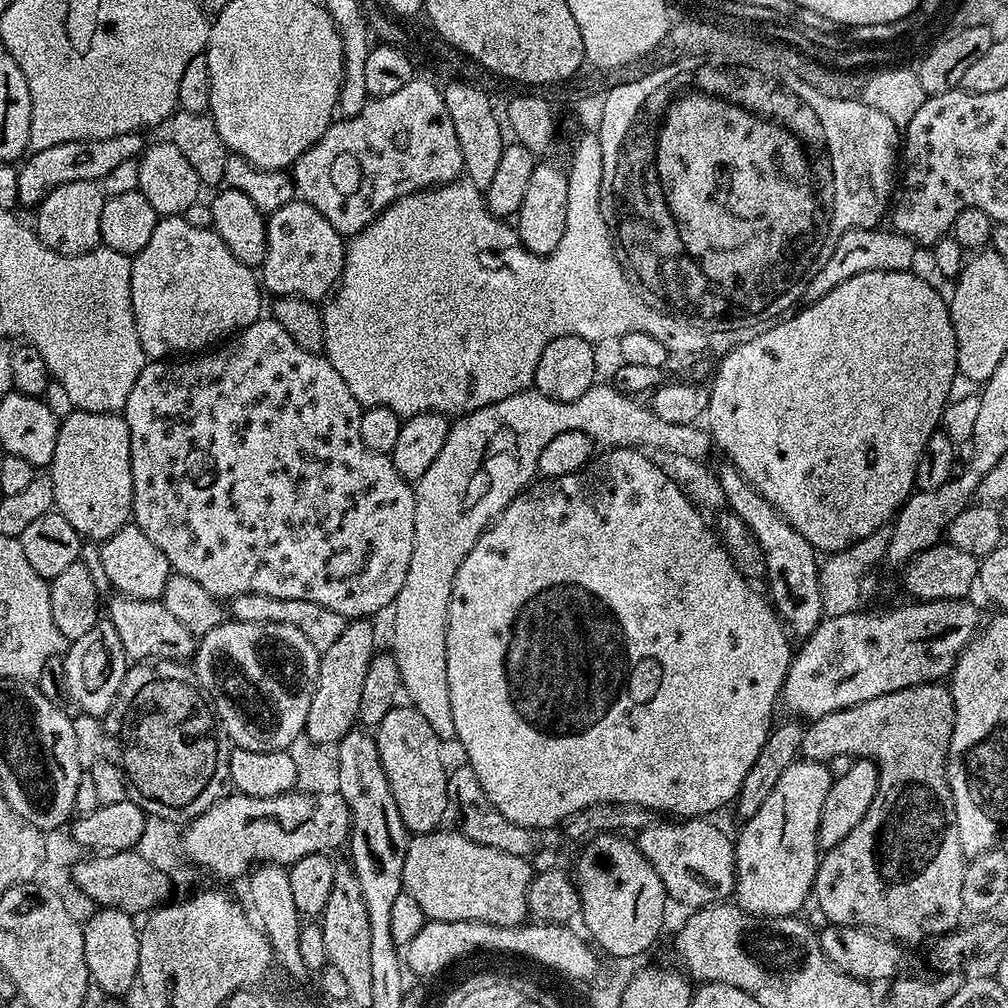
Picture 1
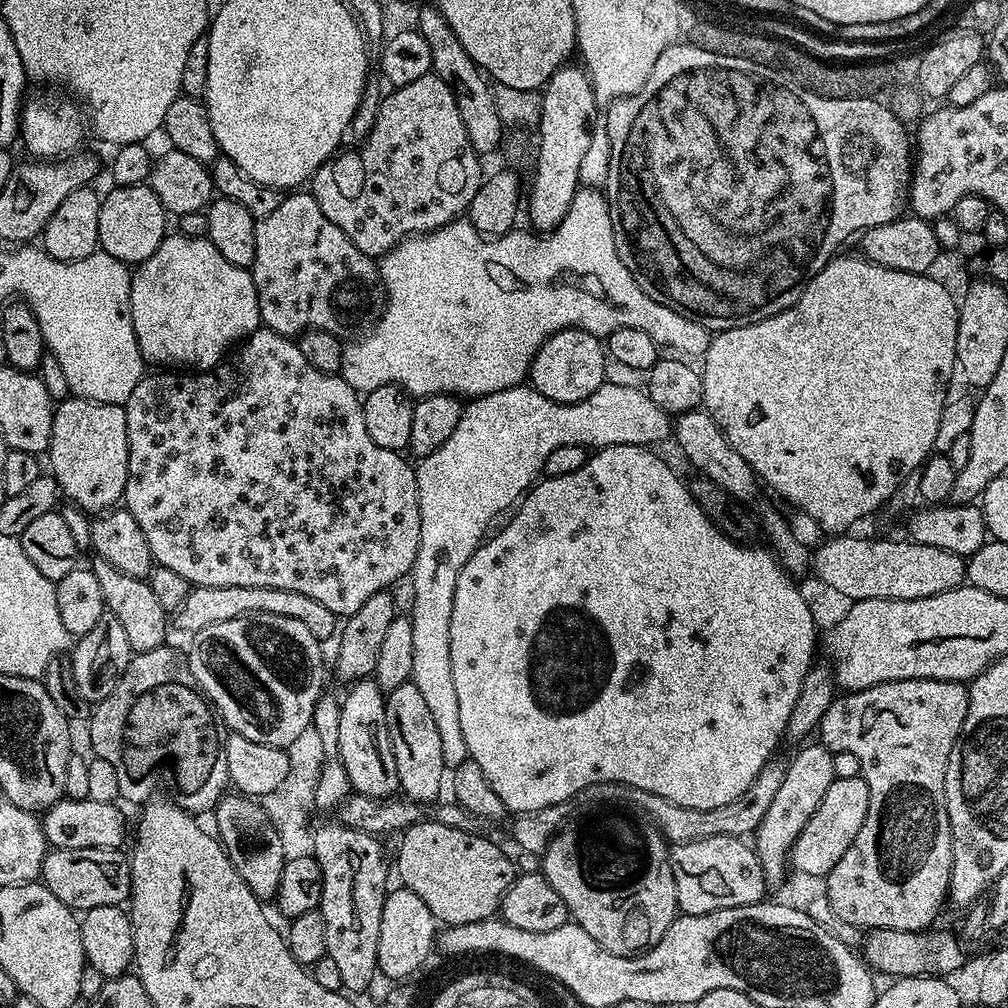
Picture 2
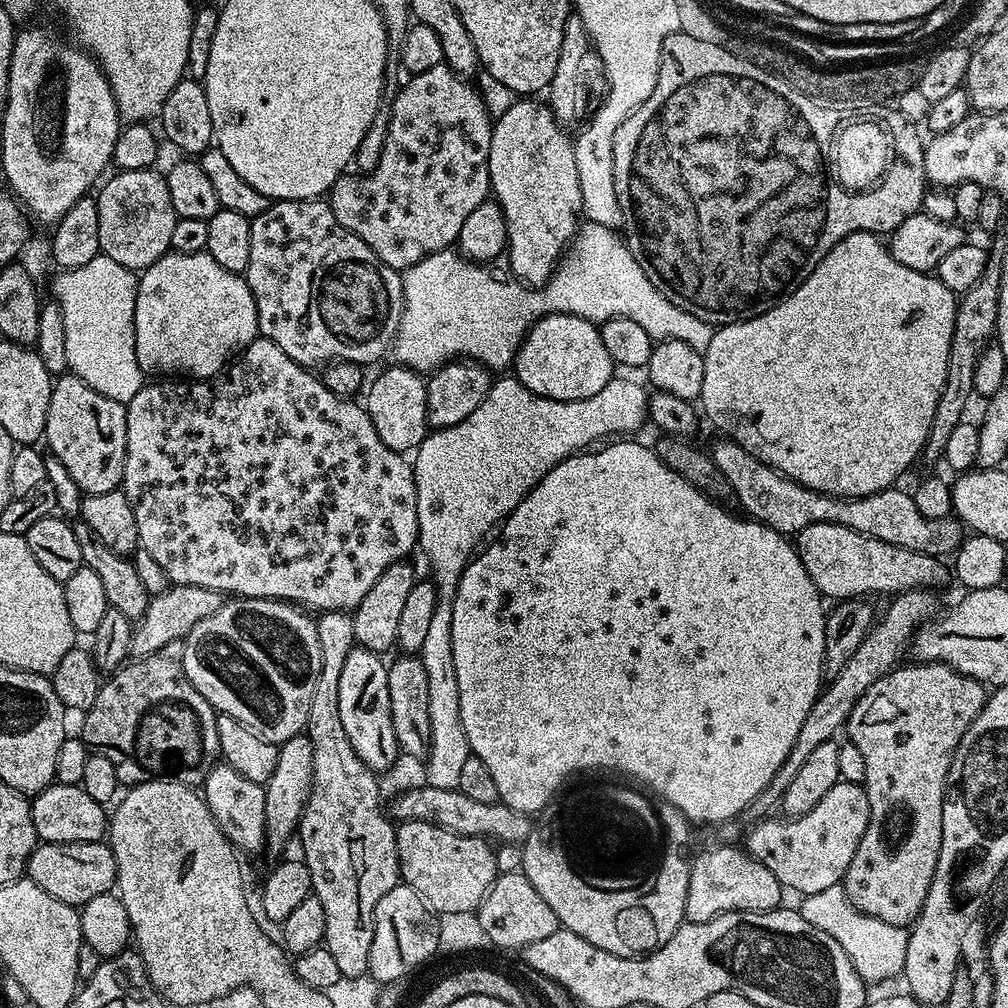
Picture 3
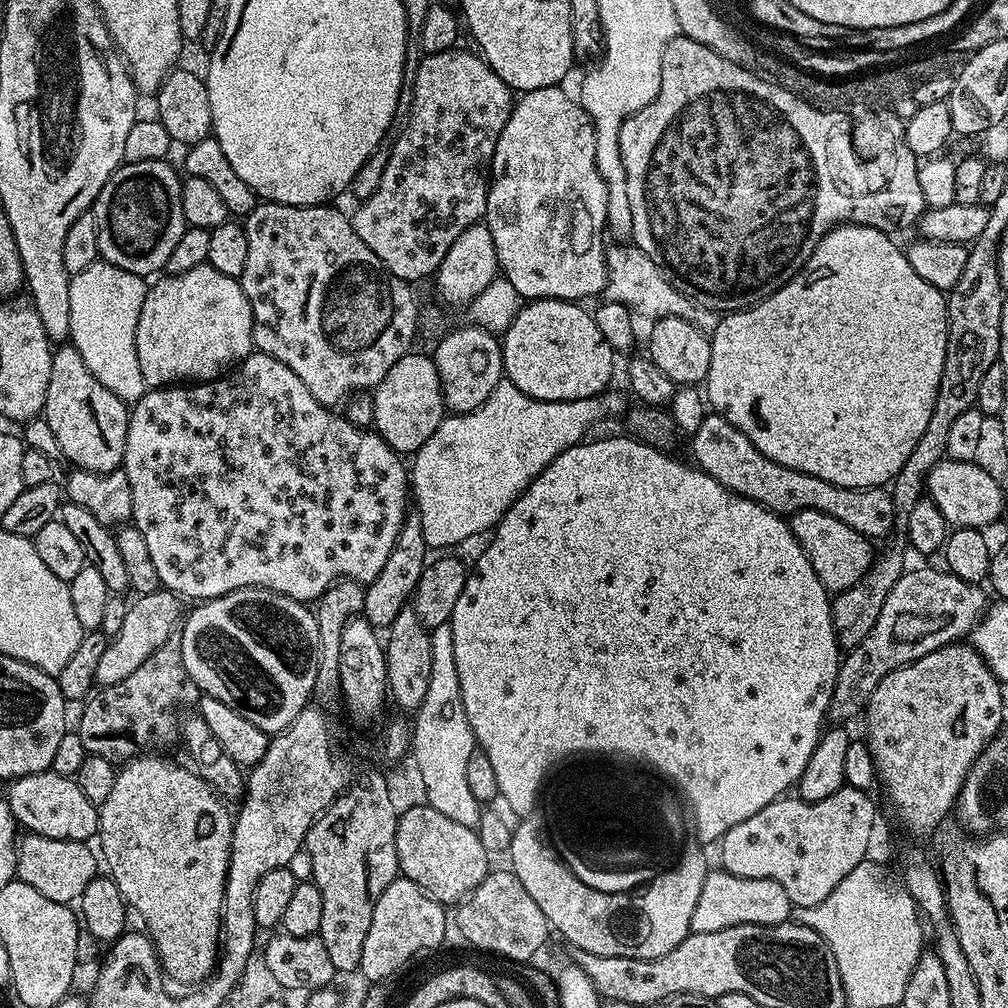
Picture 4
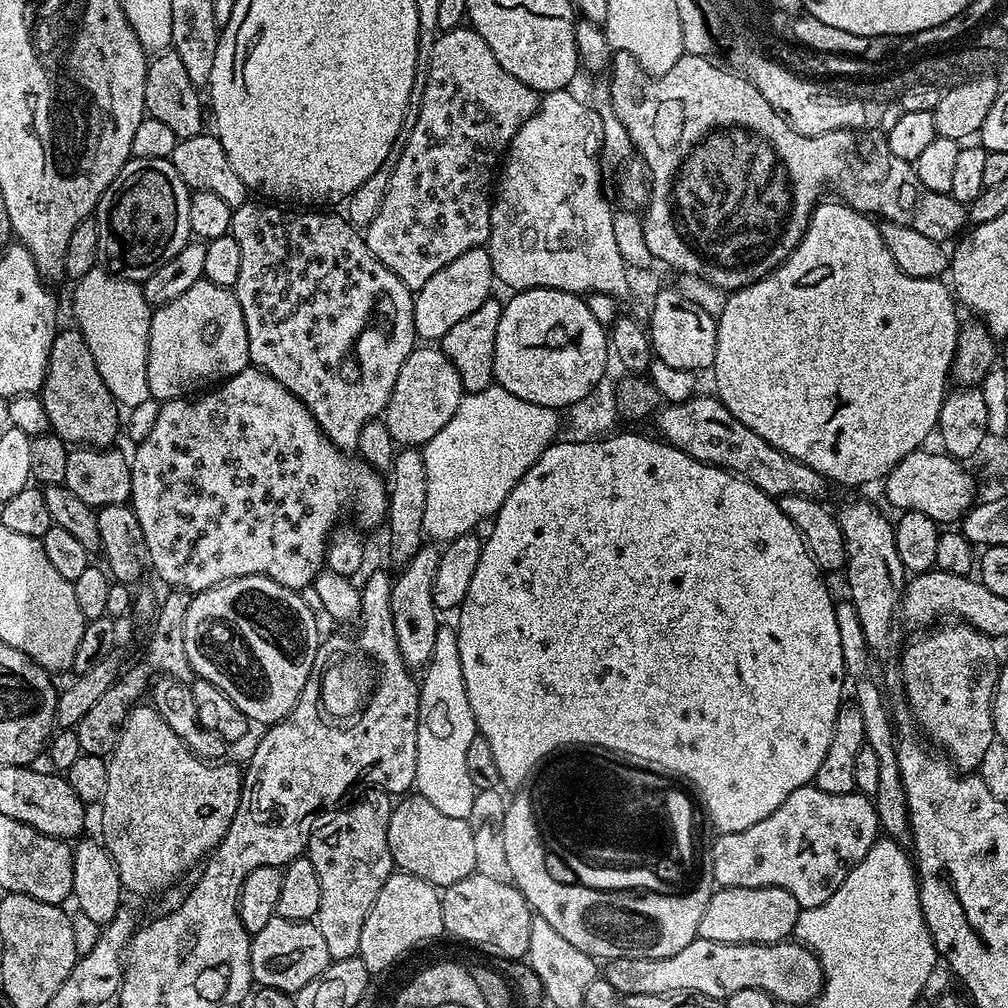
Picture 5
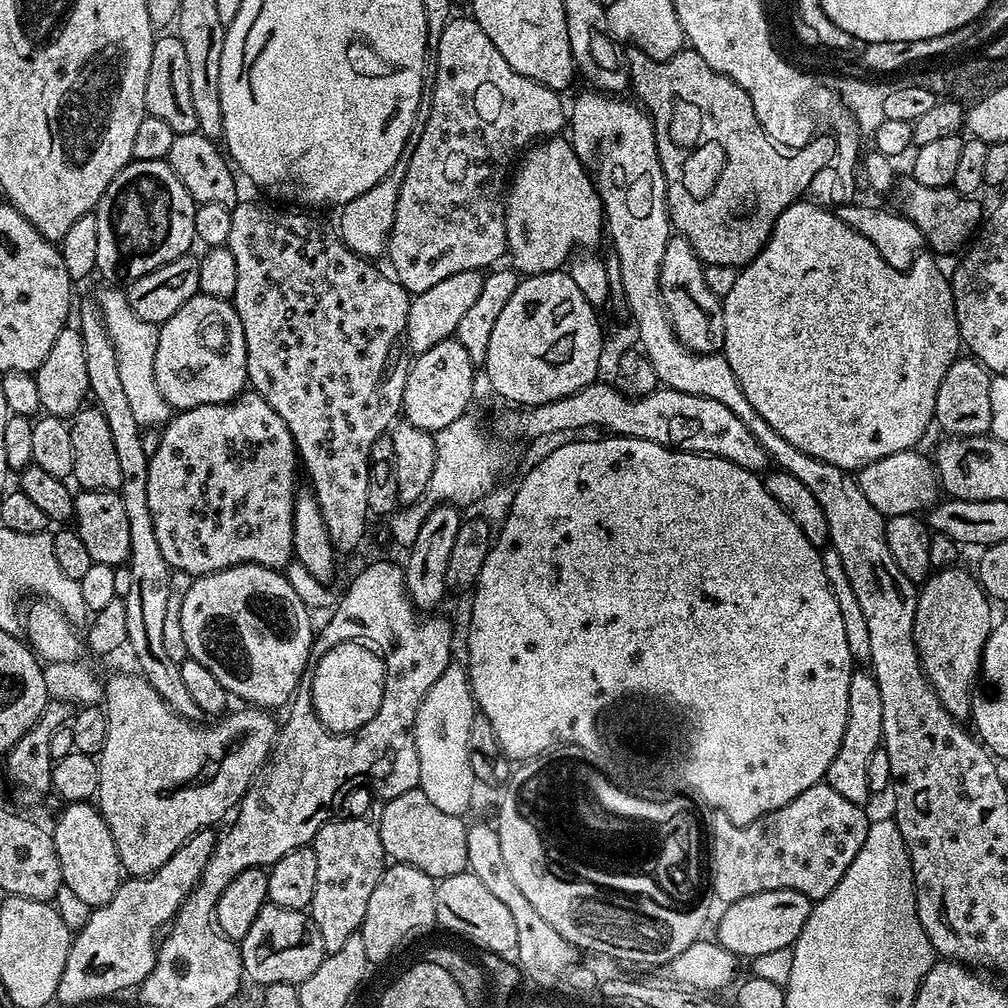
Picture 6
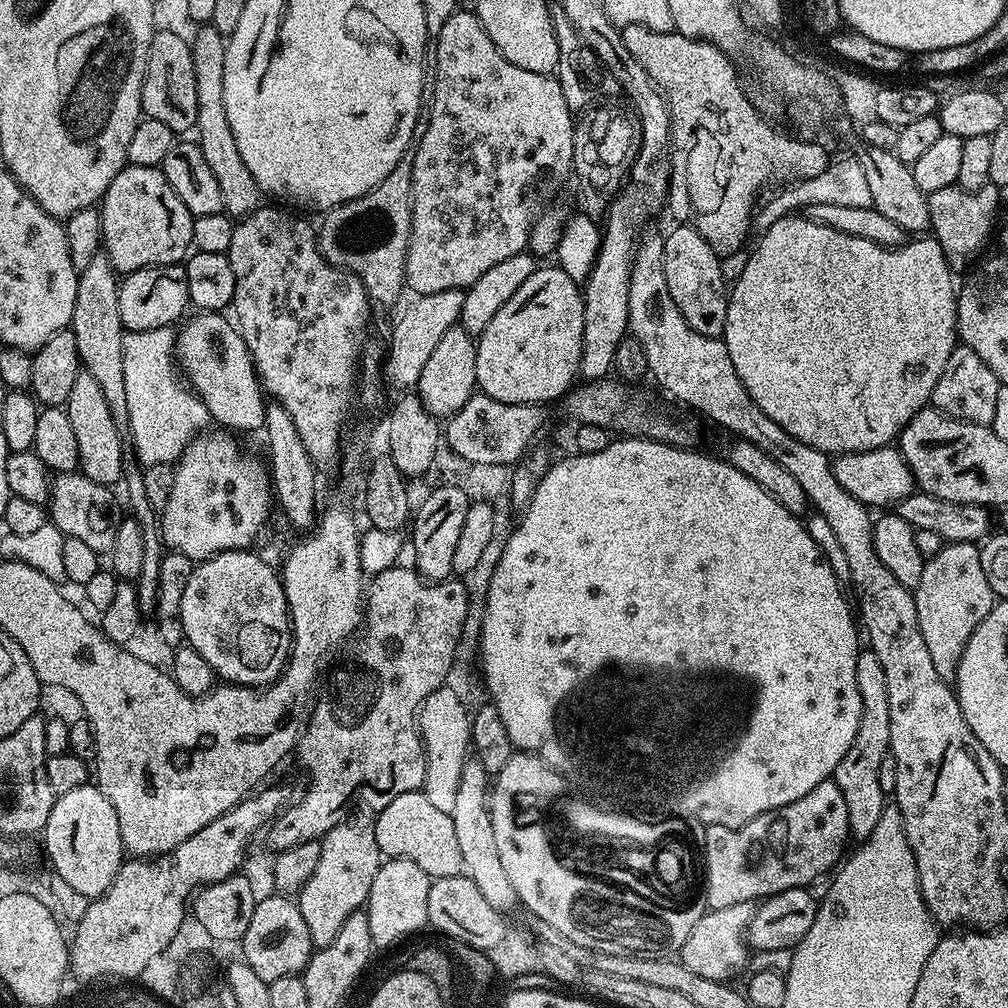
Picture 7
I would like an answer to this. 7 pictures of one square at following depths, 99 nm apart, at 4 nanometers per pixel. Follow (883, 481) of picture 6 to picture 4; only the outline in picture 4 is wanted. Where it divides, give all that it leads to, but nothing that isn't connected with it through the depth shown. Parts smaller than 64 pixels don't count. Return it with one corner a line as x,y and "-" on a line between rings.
944,458
934,465
926,479
926,496
942,510
942,514
948,520
952,528
979,528
987,529
987,524
992,524
1004,512
1004,492
1000,489
1001,481
982,469
976,463
970,461
954,461

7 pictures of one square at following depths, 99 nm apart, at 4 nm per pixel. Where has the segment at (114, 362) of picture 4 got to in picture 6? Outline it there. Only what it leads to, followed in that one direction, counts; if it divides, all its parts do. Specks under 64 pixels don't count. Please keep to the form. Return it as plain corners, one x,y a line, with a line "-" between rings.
116,286
105,288
108,289
98,296
100,312
104,316
110,342
114,342
114,354
118,356
118,375
134,418
138,418
142,426
163,425
169,419
170,409
158,390
158,382
154,382
154,354
158,350
161,329
150,322
142,322
142,318
130,310
127,291
120,289
119,292

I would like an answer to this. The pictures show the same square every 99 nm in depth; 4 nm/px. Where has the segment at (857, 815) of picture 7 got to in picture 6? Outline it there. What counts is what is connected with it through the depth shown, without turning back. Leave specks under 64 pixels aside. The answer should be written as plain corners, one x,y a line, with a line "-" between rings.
853,671
850,678
850,702
846,714
846,730
842,734
842,746
838,746
838,754
834,754
834,762
830,762
826,782
842,798
850,798
850,802
861,806
867,805
870,793
866,786
866,765
870,762
874,750
882,747
882,693
878,690
878,682
871,671

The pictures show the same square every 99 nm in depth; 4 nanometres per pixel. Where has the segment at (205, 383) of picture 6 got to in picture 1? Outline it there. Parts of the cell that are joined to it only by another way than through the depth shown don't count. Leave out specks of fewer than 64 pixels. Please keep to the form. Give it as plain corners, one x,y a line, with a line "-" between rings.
182,218
157,219
150,242
142,246
142,250
131,257
131,261
134,322
140,332
138,342
142,342
142,350
149,361
207,349
239,333
244,325
261,319
261,281
252,277
255,276
253,269
245,268
236,261
234,254
228,252
228,247
220,242
220,237
214,234
212,228
195,228

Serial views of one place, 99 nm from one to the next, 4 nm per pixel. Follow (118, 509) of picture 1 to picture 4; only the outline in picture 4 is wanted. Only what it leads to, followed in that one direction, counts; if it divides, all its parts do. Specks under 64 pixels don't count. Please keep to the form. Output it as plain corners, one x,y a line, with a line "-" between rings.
61,343
53,351
50,362
50,386
46,386
46,402
42,419
50,422
58,446
62,446
65,461
76,468
91,472
112,472
121,467
126,450
130,408
118,399
82,362
82,354
71,343

